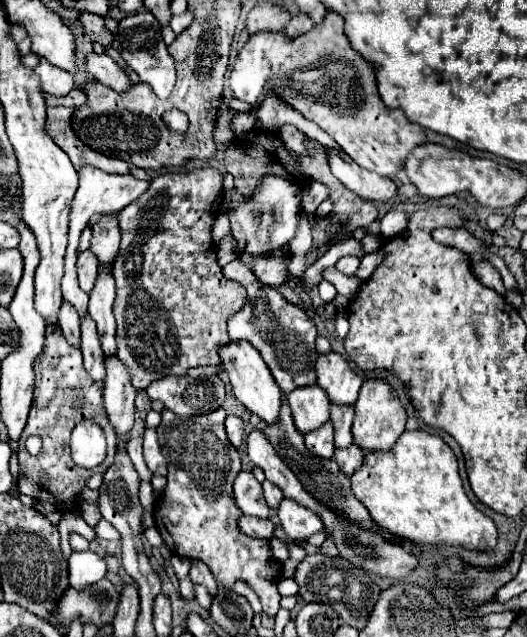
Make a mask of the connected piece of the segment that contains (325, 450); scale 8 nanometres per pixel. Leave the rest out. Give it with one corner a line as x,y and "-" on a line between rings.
332,421
324,423
322,427
318,427
316,431
308,431
306,437
306,447
308,451
312,451
314,455
318,457
324,457
324,459
330,459
334,455
334,427
332,427

